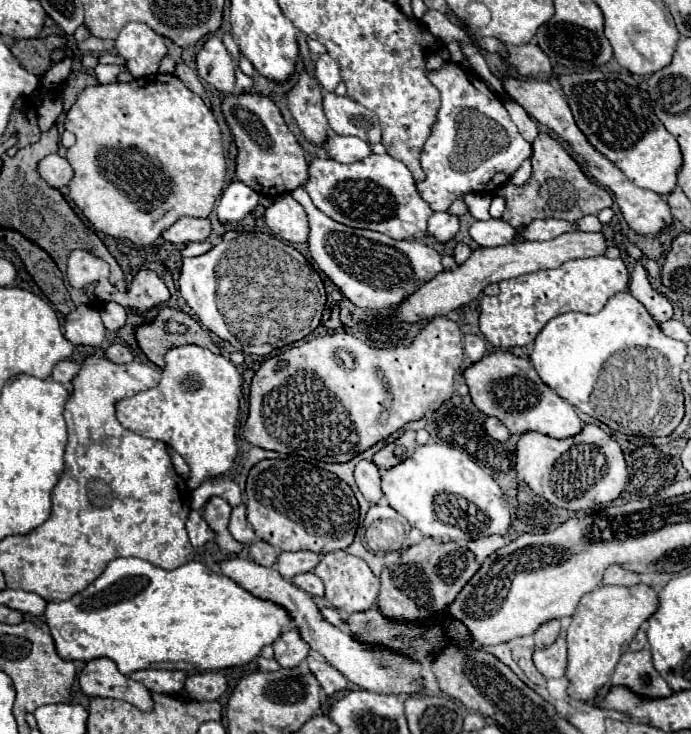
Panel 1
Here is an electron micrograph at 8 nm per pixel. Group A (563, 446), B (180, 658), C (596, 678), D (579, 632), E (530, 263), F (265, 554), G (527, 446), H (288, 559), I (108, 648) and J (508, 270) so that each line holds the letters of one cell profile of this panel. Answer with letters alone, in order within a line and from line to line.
A G
B I
C D
E J
F
H

